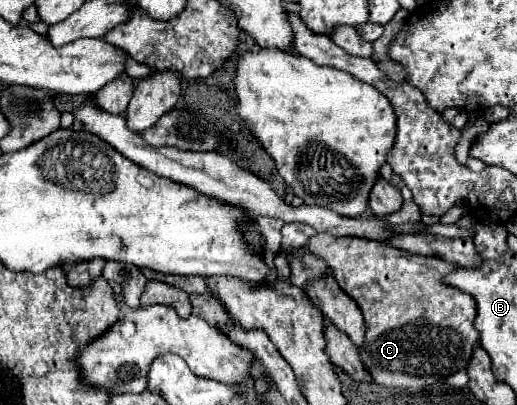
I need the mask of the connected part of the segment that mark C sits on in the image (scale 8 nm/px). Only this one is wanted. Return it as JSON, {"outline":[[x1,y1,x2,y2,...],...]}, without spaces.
{"outline":[[329,232,311,236,309,252,327,262,341,290,361,308,365,316,365,342,359,346,359,356,375,384,391,388,421,388,441,382,469,364,473,344,479,340,479,332,473,326,477,304,469,294,443,284,443,278,457,266,447,264,435,256,413,256,377,240,333,236]]}

